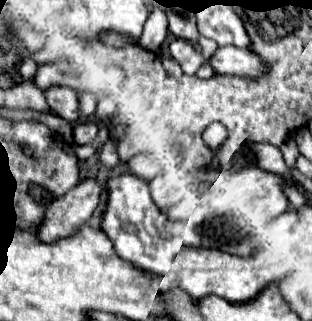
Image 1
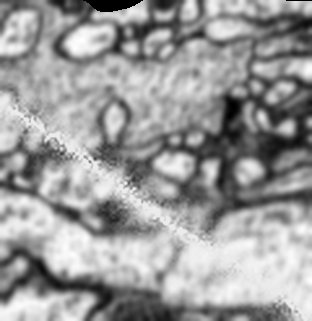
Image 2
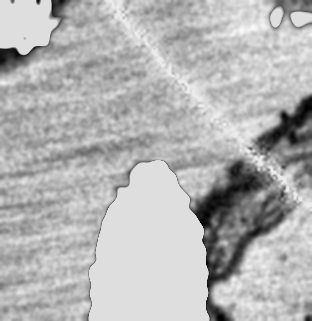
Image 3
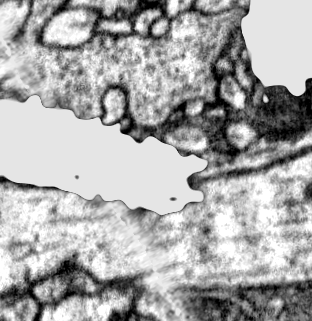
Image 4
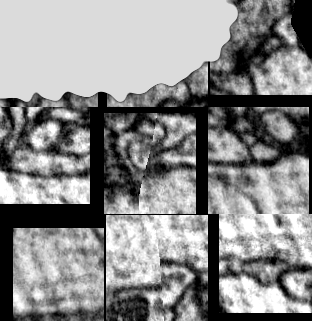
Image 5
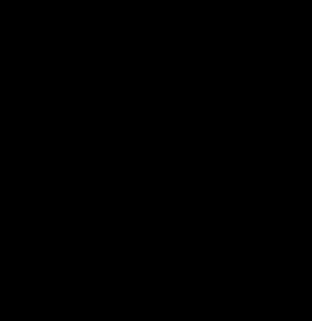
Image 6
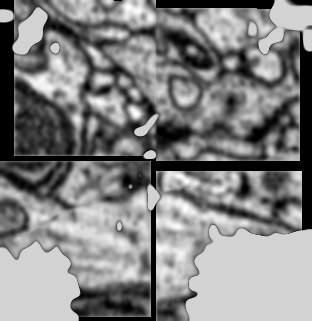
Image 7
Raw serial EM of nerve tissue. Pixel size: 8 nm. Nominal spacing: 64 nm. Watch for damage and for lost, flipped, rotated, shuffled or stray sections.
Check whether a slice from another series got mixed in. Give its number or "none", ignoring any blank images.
3

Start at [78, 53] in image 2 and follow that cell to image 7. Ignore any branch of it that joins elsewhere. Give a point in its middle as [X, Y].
[266, 64]

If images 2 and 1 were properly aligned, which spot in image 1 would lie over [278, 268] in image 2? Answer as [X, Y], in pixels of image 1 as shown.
[48, 279]

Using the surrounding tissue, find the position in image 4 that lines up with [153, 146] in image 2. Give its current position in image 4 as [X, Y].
[156, 122]

